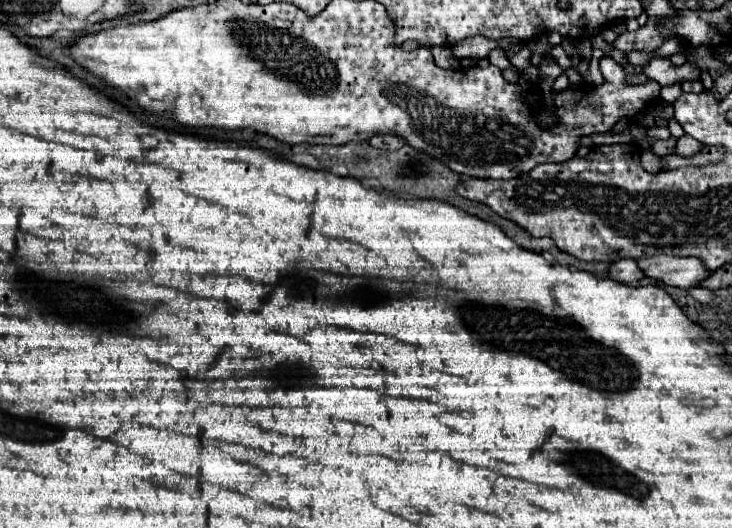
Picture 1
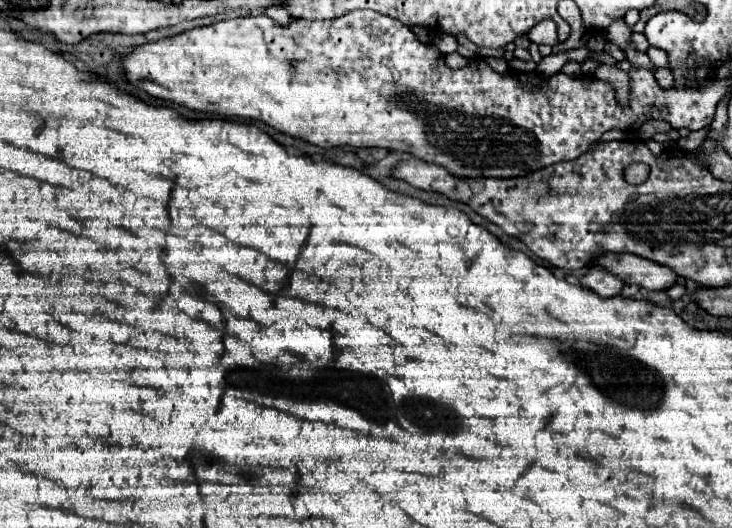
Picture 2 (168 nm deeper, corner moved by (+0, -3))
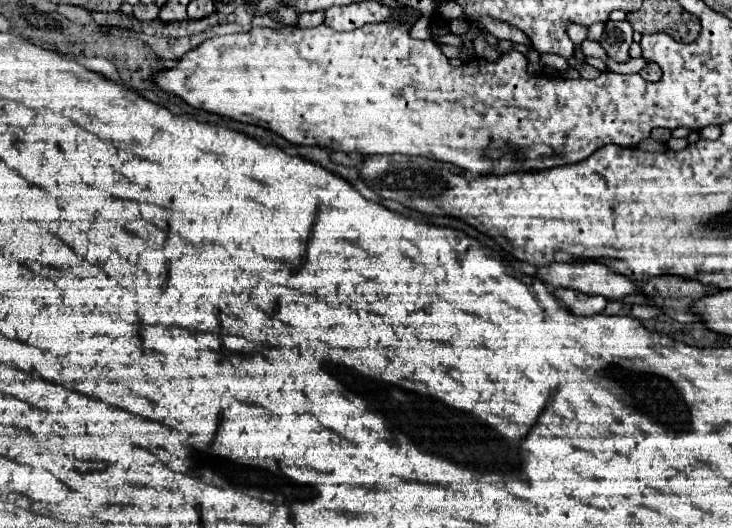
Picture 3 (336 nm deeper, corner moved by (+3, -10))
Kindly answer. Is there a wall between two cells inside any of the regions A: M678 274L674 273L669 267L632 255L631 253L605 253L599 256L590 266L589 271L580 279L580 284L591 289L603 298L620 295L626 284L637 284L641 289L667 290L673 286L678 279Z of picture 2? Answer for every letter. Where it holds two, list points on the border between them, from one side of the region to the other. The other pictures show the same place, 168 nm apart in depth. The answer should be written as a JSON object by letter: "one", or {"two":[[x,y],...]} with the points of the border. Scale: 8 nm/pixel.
{"A":{"two":[[594,265],[598,264],[606,268],[626,283]]}}

